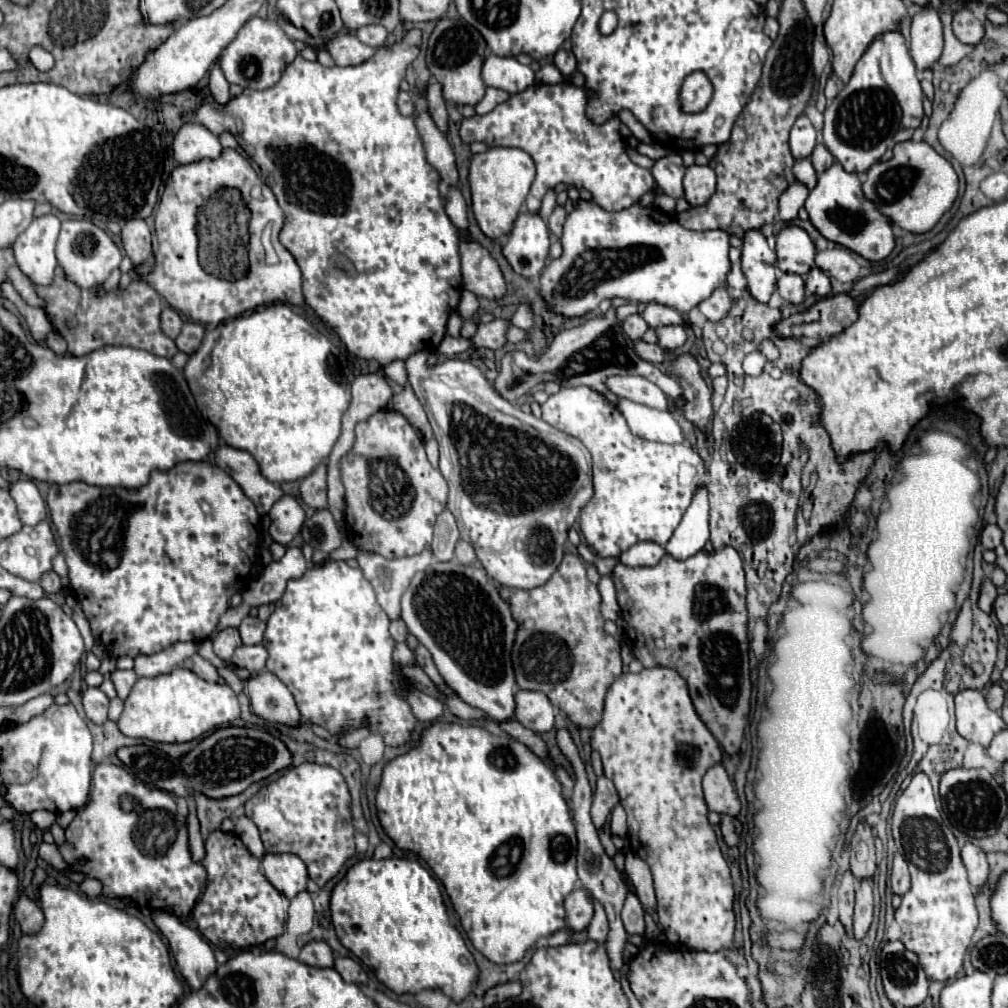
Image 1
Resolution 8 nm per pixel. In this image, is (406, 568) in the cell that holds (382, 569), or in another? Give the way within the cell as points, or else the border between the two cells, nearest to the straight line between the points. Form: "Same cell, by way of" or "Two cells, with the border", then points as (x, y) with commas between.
Same cell, by way of (394, 566)

